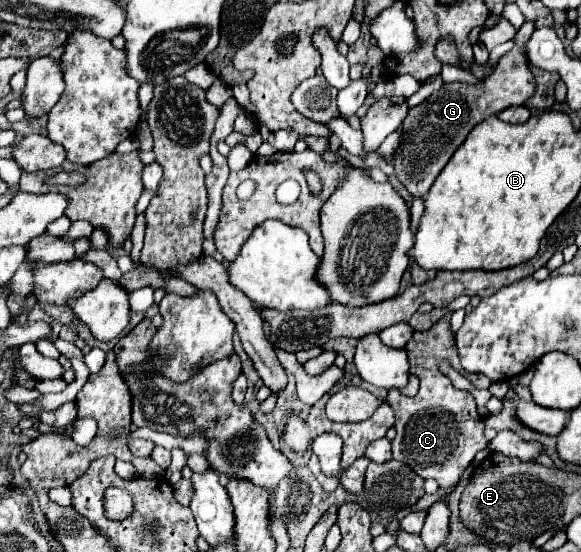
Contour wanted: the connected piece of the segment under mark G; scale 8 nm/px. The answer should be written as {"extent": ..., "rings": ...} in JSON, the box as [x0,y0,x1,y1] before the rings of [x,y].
{"extent":[393,46,535,198],"rings":[[[515,46],[511,52],[507,52],[499,60],[499,66],[493,70],[493,74],[479,84],[465,84],[465,82],[443,84],[441,90],[433,92],[419,106],[409,108],[401,124],[403,130],[401,144],[393,154],[393,168],[397,180],[405,186],[405,190],[413,198],[423,198],[431,188],[433,180],[449,162],[449,158],[455,154],[455,150],[465,142],[467,134],[479,122],[483,122],[487,116],[499,114],[509,106],[525,104],[525,100],[533,94],[533,90],[535,90],[535,80],[531,70],[527,68],[525,50],[521,46]]]}

